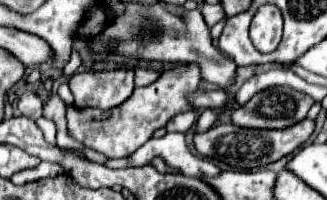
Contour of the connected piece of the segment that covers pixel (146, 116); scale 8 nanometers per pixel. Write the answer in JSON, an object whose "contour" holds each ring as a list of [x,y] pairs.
{"contour":[[[175,66],[175,70],[165,70],[157,82],[145,88],[135,88],[123,104],[111,110],[79,108],[75,104],[67,104],[69,136],[91,150],[105,154],[107,158],[125,158],[127,154],[133,154],[139,146],[143,146],[143,142],[151,138],[153,130],[163,128],[167,124],[167,118],[193,110],[189,96],[199,88],[199,82],[199,66]]]}

